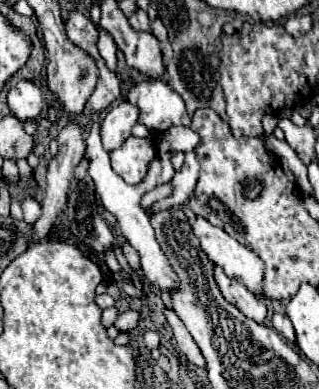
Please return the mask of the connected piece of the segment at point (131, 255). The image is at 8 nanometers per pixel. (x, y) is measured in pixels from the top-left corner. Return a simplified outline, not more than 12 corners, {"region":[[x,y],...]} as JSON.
{"region":[[121,241],[123,255],[135,273],[141,271],[139,253],[127,241]]}

